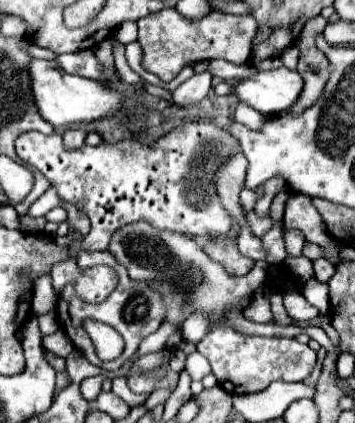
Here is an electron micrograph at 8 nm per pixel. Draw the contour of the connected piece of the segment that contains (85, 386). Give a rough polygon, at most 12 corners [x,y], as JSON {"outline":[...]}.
{"outline":[[106,375],[84,379],[80,393],[86,399],[96,399]]}

